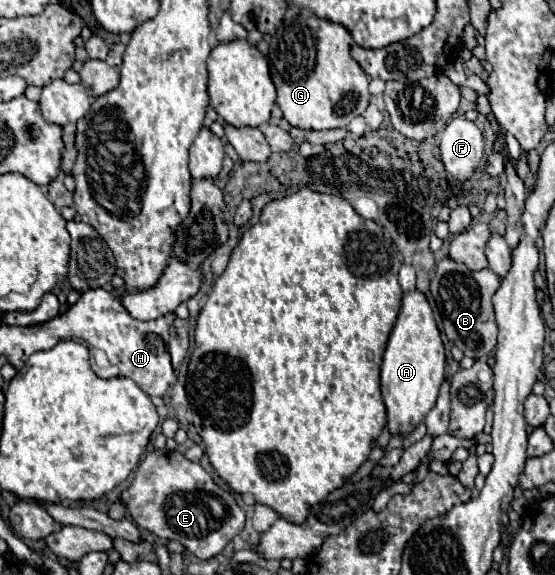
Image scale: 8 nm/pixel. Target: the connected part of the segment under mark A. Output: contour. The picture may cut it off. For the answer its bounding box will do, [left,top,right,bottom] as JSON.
[381,291,445,435]

